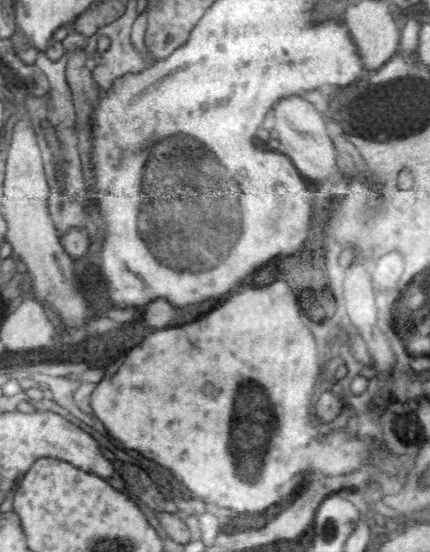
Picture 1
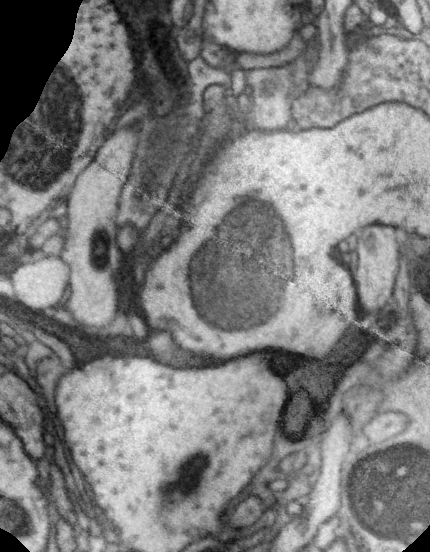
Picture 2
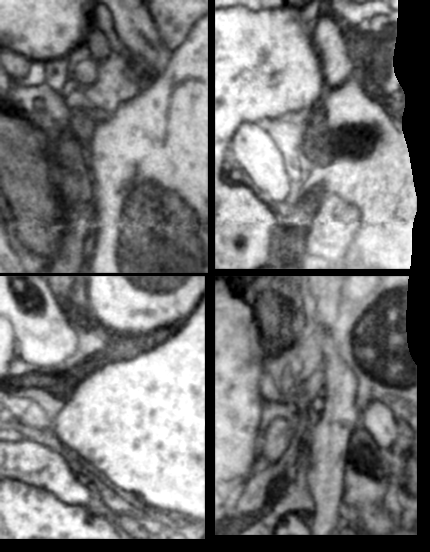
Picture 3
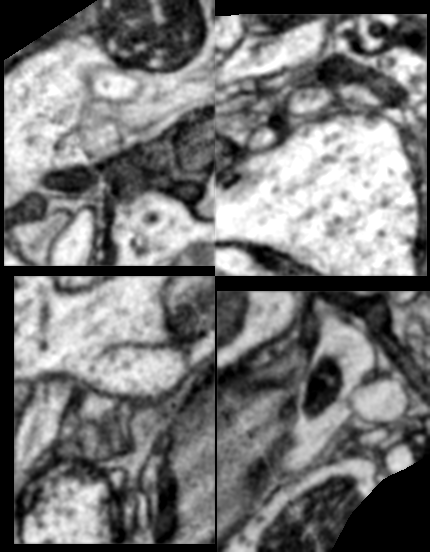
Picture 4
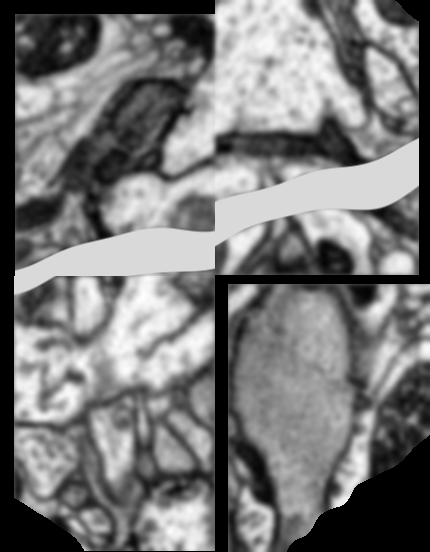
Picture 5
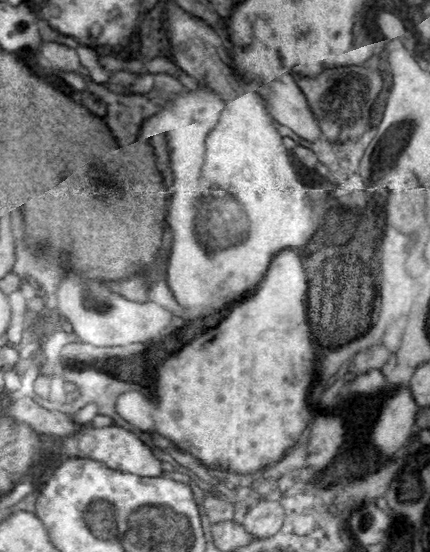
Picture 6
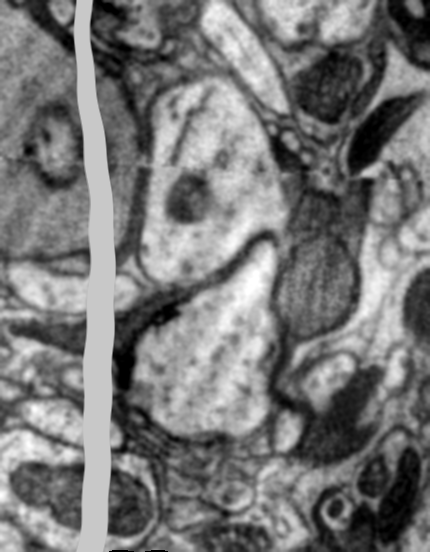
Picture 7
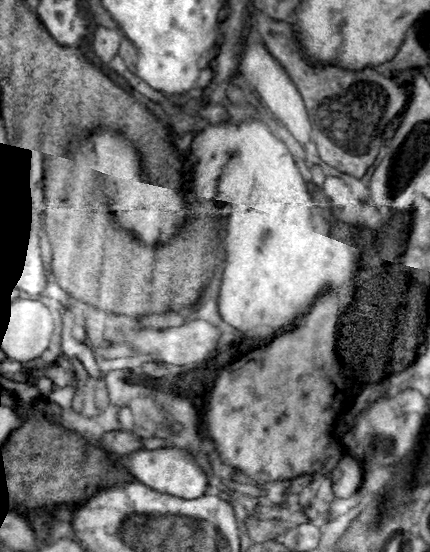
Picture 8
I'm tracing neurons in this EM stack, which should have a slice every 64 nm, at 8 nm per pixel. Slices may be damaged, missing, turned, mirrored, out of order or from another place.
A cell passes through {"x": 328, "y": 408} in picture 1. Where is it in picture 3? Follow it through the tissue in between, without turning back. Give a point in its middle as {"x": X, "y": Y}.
{"x": 277, "y": 440}

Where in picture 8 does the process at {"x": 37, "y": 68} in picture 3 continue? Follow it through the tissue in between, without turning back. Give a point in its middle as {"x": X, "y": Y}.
{"x": 61, "y": 16}

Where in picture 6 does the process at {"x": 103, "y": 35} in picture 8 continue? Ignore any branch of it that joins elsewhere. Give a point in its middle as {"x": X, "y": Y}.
{"x": 61, "y": 58}

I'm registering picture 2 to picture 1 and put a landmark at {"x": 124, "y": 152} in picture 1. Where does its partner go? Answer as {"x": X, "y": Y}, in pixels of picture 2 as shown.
{"x": 217, "y": 186}

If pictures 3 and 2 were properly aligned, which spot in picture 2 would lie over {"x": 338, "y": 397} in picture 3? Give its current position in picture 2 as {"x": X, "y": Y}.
{"x": 313, "y": 512}

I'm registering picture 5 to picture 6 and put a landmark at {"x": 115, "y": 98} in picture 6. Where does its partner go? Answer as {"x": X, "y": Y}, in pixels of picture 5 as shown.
{"x": 204, "y": 407}

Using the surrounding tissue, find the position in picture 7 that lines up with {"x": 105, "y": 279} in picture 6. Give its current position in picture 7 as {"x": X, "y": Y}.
{"x": 44, "y": 246}

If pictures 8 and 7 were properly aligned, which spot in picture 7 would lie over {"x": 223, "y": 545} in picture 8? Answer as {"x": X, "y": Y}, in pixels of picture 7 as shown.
{"x": 146, "y": 499}

